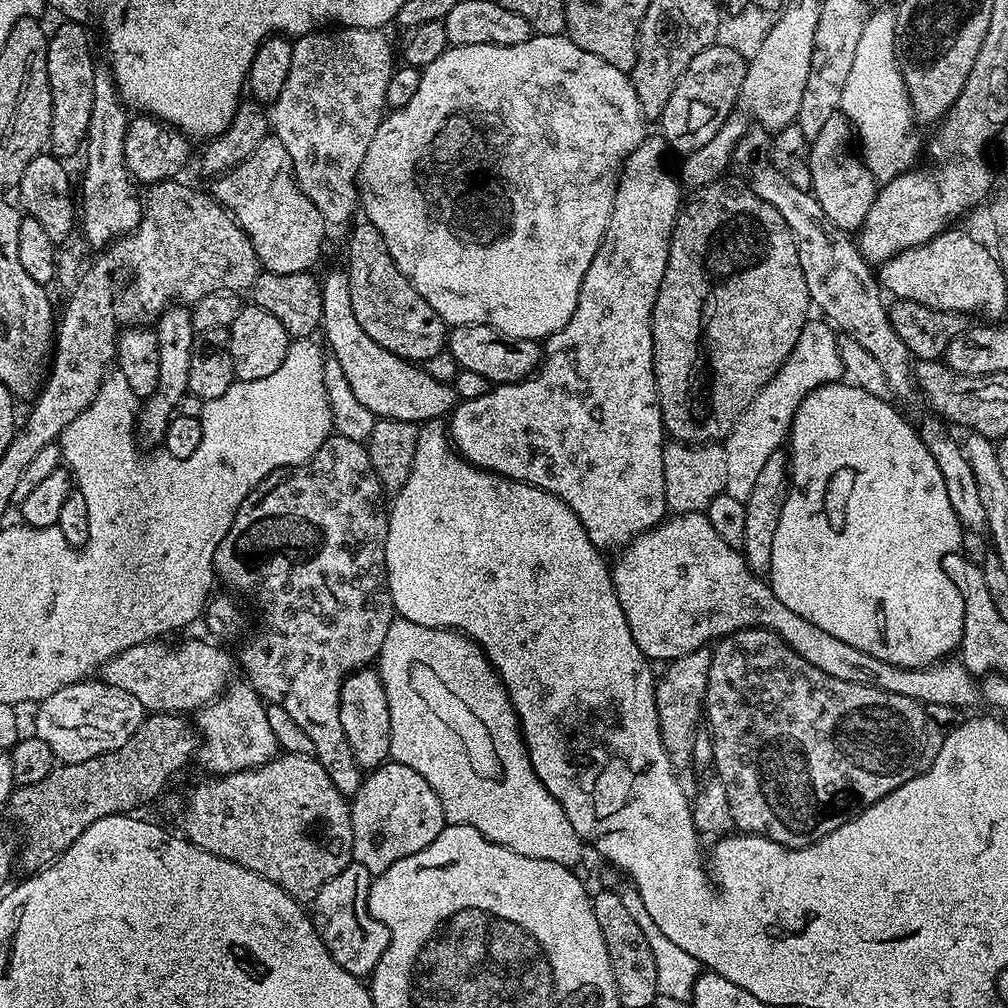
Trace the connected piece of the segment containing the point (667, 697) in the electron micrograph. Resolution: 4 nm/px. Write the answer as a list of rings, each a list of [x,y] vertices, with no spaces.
[[[705,646],[694,650],[690,654],[686,654],[682,658],[671,661],[667,665],[668,668],[664,673],[659,673],[656,680],[656,710],[658,712],[658,726],[662,734],[662,746],[666,748],[666,754],[674,762],[692,760],[694,754],[694,742],[698,735],[698,729],[702,724],[702,705],[704,703],[704,695],[708,689],[708,671],[710,670],[710,662],[712,661],[712,648]]]

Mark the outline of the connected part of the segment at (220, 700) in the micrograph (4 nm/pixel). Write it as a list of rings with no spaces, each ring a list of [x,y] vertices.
[[[247,682],[229,683],[226,691],[217,696],[211,704],[199,709],[194,716],[194,727],[202,741],[198,749],[198,764],[205,768],[205,773],[213,777],[228,776],[231,772],[245,772],[248,768],[261,768],[278,754],[274,730],[270,730],[270,721],[266,718],[266,704]]]

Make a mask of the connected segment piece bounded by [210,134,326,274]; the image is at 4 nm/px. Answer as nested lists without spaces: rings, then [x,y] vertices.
[[[269,134],[265,140],[258,142],[258,150],[254,150],[254,154],[246,158],[246,162],[234,166],[223,176],[215,177],[213,184],[216,185],[210,188],[211,195],[215,196],[216,201],[236,219],[238,226],[248,235],[263,271],[294,274],[315,269],[320,247],[324,244],[326,222],[322,214],[318,214],[314,202],[310,202],[310,198],[306,198],[306,194],[302,194],[302,190],[296,185],[290,154],[286,154],[286,146],[282,146],[279,138]]]

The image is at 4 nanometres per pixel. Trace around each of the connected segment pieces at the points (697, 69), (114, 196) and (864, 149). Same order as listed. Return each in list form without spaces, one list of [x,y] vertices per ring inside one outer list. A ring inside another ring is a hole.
[[[718,43],[702,50],[702,54],[695,56],[690,66],[686,66],[658,121],[659,135],[664,137],[664,143],[671,151],[673,148],[679,154],[693,152],[706,146],[706,142],[718,134],[729,114],[736,108],[745,67],[746,60],[743,57]]]
[[[97,62],[94,66],[94,107],[90,109],[90,126],[86,141],[88,157],[84,160],[84,181],[78,184],[78,196],[82,201],[83,239],[89,245],[92,243],[96,250],[135,232],[140,219],[144,217],[142,196],[136,193],[138,188],[128,172],[124,153],[129,119],[129,109],[120,97],[120,91],[116,89],[112,69],[107,63]]]
[[[873,11],[864,24],[862,38],[858,38],[854,63],[850,65],[850,74],[846,74],[846,86],[842,86],[839,111],[844,113],[854,129],[860,159],[878,182],[898,178],[904,172],[911,172],[917,167],[916,159],[919,158],[920,152],[922,156],[922,142],[920,146],[920,136],[912,129],[912,124],[914,125],[912,104],[908,101],[908,91],[896,61],[896,17],[891,11],[889,13]]]

